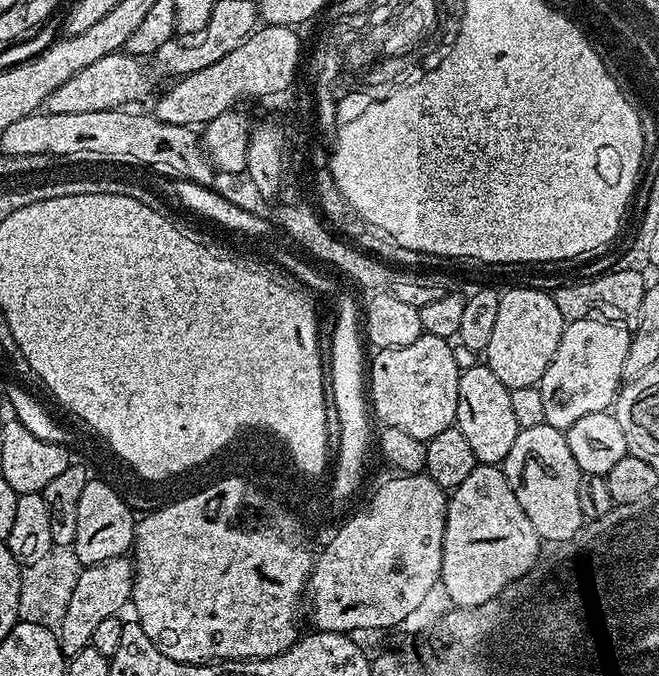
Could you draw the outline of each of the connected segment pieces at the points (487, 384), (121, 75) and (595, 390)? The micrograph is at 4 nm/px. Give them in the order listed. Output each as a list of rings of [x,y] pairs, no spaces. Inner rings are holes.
[[[477,362],[470,366],[470,370],[460,373],[455,427],[466,434],[466,442],[470,442],[477,464],[500,466],[506,454],[510,454],[510,446],[514,446],[520,427],[514,419],[509,388],[498,378],[498,374],[494,374],[494,370],[488,368],[487,363]]]
[[[121,50],[114,54],[106,54],[106,58],[98,58],[98,62],[86,66],[86,70],[78,70],[74,78],[66,78],[54,94],[46,101],[47,111],[54,114],[90,114],[90,110],[123,109],[132,106],[148,92],[148,72],[135,56]]]
[[[603,318],[567,321],[558,350],[554,350],[554,358],[538,385],[546,413],[544,422],[567,430],[580,418],[586,418],[586,414],[609,411],[622,387],[622,365],[626,363],[631,341],[631,331],[620,322]]]

